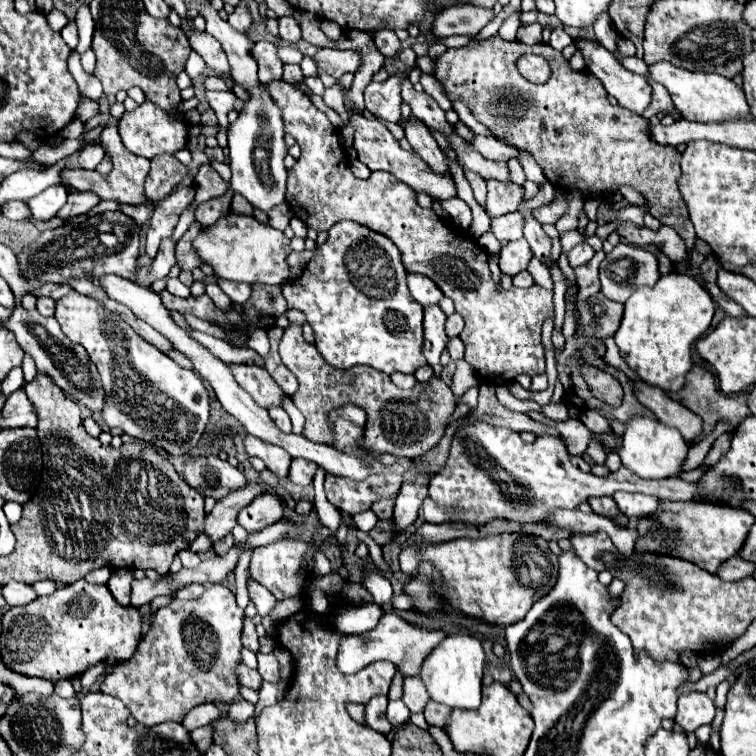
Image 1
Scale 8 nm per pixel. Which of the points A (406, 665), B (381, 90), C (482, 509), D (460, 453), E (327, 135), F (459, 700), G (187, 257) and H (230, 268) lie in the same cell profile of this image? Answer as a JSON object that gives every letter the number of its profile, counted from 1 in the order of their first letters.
{"A":1,"B":2,"C":3,"D":3,"E":4,"F":5,"G":6,"H":7}

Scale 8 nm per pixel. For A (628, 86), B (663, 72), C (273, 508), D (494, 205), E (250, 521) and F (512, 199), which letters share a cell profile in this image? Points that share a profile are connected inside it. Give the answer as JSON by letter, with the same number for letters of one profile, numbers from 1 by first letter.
{"A":1,"B":2,"C":3,"D":4,"E":3,"F":4}

